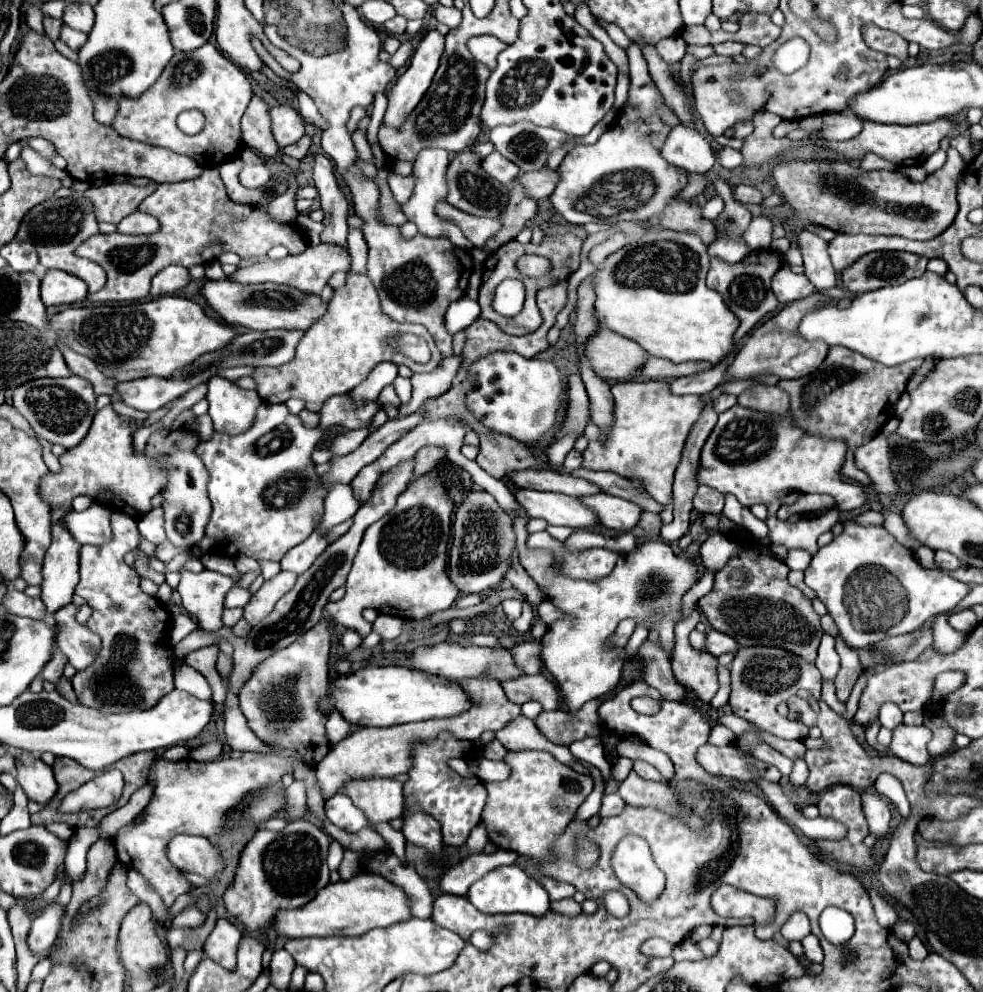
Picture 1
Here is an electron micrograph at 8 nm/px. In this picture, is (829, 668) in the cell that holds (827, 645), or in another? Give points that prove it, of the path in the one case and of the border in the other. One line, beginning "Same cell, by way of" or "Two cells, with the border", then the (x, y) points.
Same cell, by way of (830, 657)

